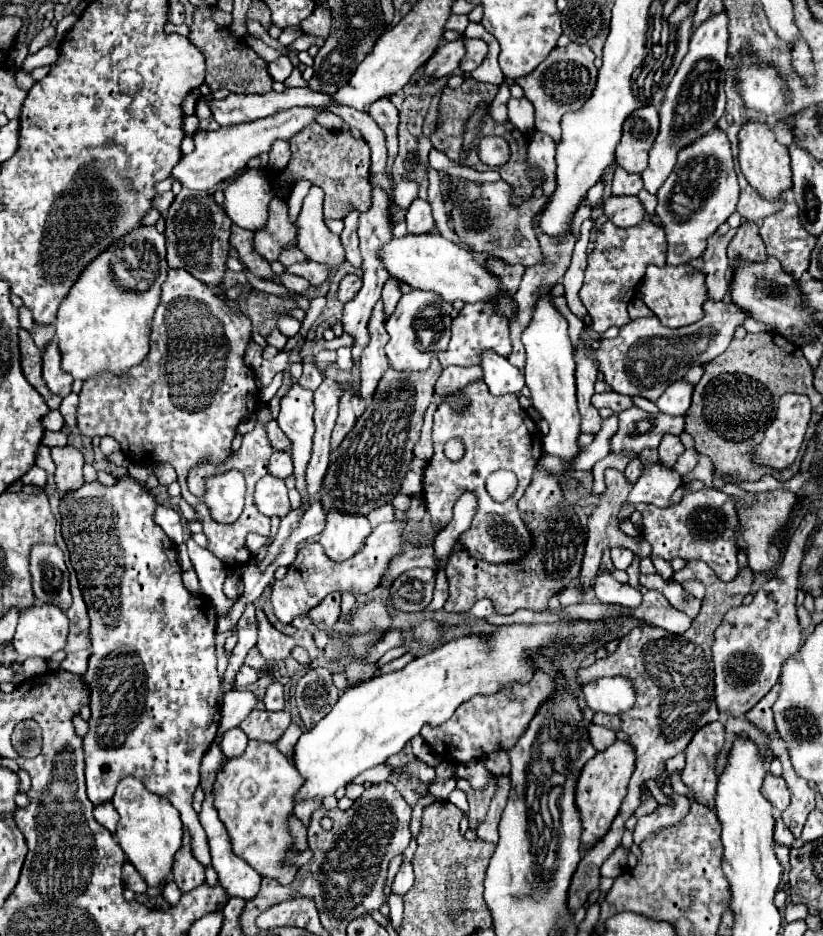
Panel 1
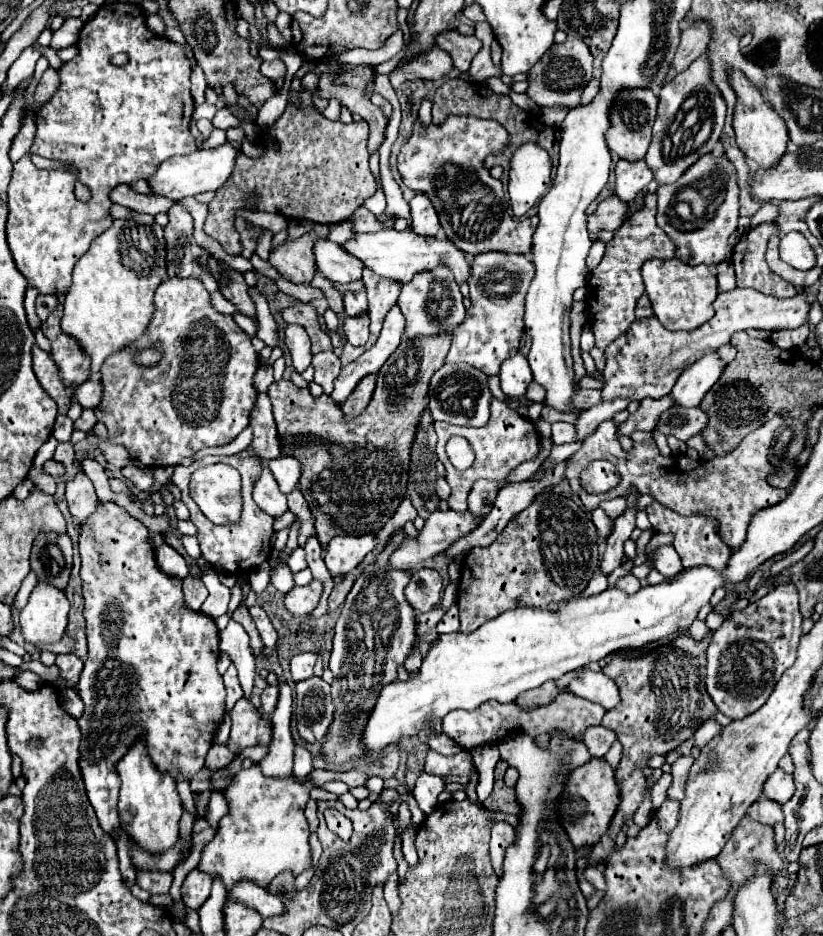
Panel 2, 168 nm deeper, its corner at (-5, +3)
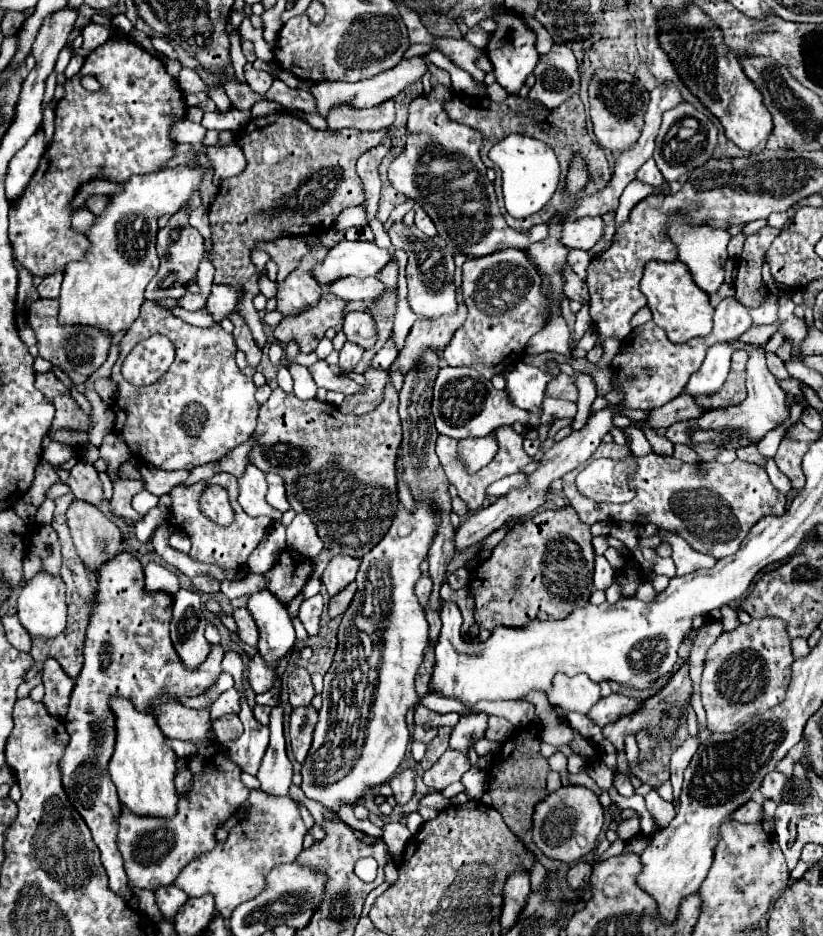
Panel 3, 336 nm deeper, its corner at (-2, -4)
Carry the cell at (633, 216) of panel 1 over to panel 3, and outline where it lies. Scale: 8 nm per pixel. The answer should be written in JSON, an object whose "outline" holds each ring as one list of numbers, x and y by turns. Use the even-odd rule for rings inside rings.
{"outline":[[582,217,576,221,564,223,564,243,572,249,590,251,604,235,604,219,598,217]]}

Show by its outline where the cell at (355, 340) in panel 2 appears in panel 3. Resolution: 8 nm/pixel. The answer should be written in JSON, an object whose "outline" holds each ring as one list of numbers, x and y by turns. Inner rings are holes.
{"outline":[[346,341,344,347,340,349,340,361,338,361,340,369,344,369,344,371,352,371,354,365,360,361,362,353,364,353,364,347,360,347,360,345,352,343,352,341]]}

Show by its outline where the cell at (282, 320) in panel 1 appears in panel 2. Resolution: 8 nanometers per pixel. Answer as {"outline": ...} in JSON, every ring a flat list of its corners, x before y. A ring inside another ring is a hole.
{"outline":[[289,324,285,328,285,346,289,348,291,352,291,358,293,358,293,368,301,374,303,370,307,370,307,366,311,364,311,342,309,342,309,336,307,332,303,330,303,326,297,326,297,324]]}

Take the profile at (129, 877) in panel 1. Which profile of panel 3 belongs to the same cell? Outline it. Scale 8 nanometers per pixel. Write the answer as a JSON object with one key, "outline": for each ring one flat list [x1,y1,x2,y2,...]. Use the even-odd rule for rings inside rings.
{"outline":[[176,885,160,887,160,889,154,891,154,895,156,895,156,903,158,903,162,915,168,917,168,919,172,919,176,915,178,907,184,905,186,899,188,899,188,895,184,891,180,891,180,889,176,889]]}

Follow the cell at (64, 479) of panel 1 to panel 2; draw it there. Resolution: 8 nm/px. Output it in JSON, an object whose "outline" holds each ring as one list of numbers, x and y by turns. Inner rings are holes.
{"outline":[[77,472,77,476,71,482,67,482,65,500,69,504,69,512,77,526,87,522,87,518,97,510,97,504,99,504,95,496,95,488,83,472]]}

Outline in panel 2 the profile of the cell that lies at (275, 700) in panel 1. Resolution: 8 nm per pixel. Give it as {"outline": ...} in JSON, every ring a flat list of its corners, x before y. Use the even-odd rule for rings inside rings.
{"outline":[[267,686,261,694,261,710,265,716,271,716,273,710,275,710,275,704,277,704,277,696,279,696,279,690,277,686]]}

